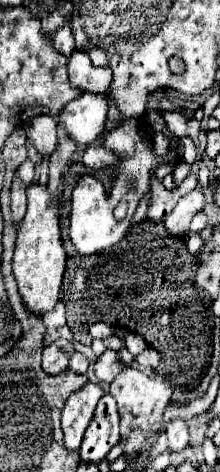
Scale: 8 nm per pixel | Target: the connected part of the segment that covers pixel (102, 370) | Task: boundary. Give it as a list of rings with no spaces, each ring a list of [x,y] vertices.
[[[105,350],[97,362],[95,362],[95,376],[101,380],[101,382],[107,382],[111,384],[113,378],[125,368],[125,364],[119,360],[117,352],[115,350]]]

